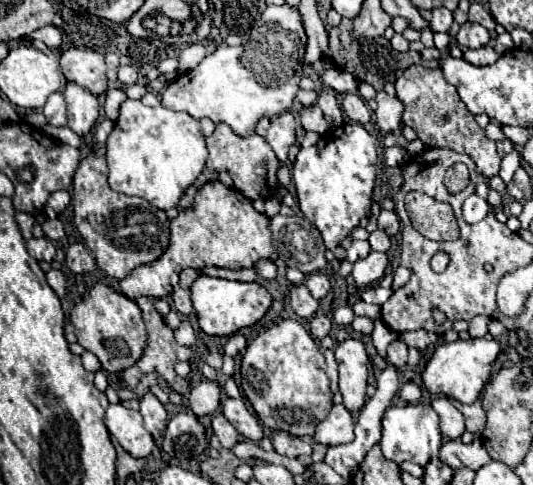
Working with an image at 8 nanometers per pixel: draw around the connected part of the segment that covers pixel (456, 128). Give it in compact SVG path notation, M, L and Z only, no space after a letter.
M409 66L395 82L397 98L403 102L403 124L413 128L419 140L431 148L449 148L459 154L467 154L477 164L477 172L485 178L499 174L501 156L497 154L495 140L485 136L485 130L477 124L475 116L461 102L457 88L449 84L439 68Z

